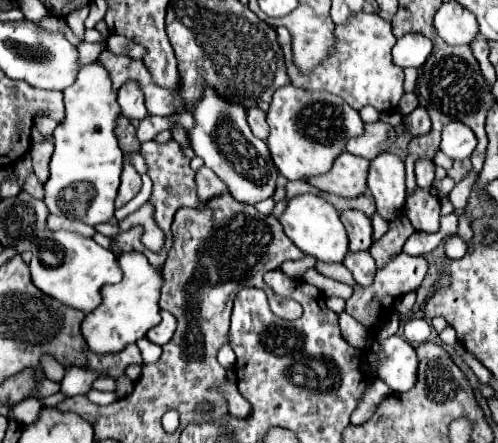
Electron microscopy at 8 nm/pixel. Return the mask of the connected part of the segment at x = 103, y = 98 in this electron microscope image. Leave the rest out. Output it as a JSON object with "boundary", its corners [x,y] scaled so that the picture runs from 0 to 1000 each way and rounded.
{"boundary":[[[197,138],[169,147],[153,187],[129,205],[133,269],[108,296],[112,336],[100,359],[100,404],[88,418],[88,458],[100,481],[124,481],[141,494],[161,494],[173,508],[197,508],[225,494],[249,363],[229,300],[233,269],[245,260],[233,219],[225,178]]]}

